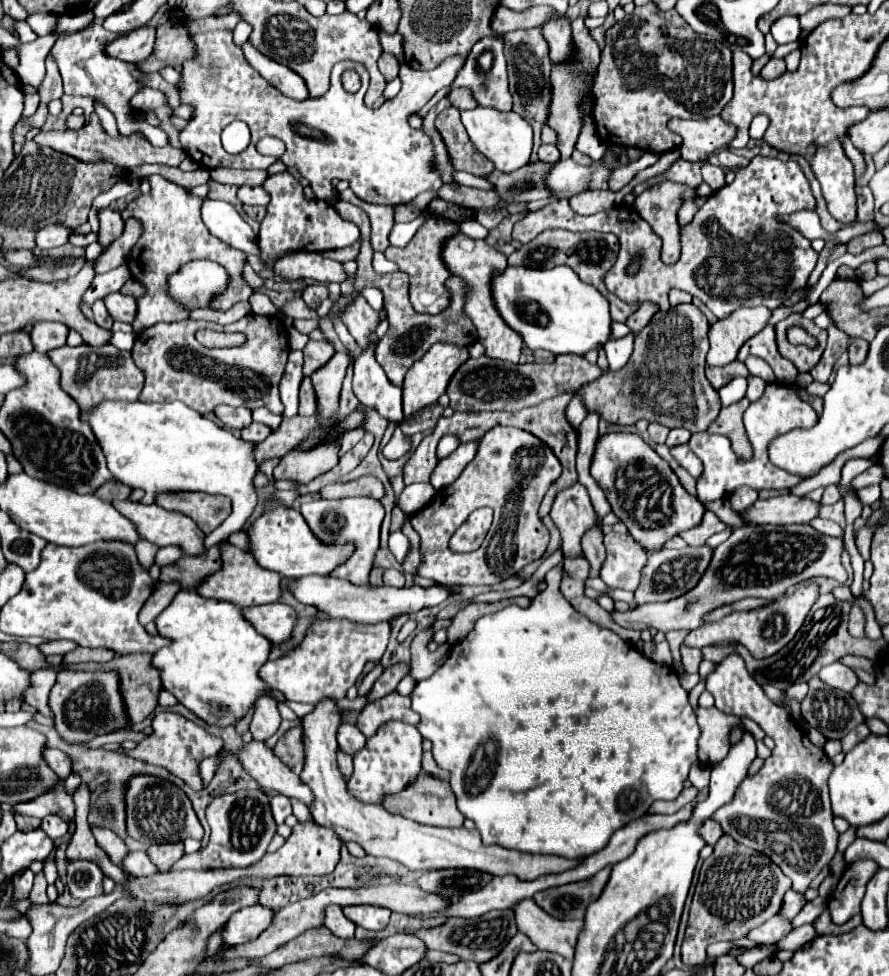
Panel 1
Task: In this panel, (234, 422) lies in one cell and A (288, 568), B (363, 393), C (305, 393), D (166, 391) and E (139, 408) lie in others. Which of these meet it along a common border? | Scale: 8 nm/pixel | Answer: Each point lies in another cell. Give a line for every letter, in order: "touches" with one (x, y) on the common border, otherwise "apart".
A: apart
B: apart
C: apart
D: touches (232, 406)
E: touches (225, 427)

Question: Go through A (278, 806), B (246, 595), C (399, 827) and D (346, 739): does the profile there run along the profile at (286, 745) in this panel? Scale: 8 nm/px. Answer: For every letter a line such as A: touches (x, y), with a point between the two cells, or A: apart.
A: apart
B: apart
C: touches (303, 748)
D: apart

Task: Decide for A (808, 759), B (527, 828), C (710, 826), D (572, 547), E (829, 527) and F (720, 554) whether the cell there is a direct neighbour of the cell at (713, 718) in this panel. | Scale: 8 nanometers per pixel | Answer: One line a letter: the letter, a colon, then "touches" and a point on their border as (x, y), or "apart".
A: touches (726, 712)
B: touches (700, 732)
C: apart
D: apart
E: apart
F: apart

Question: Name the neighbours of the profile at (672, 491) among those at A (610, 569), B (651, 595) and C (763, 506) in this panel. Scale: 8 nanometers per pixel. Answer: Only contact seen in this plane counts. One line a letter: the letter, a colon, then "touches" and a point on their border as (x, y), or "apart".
A: touches (638, 543)
B: touches (655, 551)
C: apart

